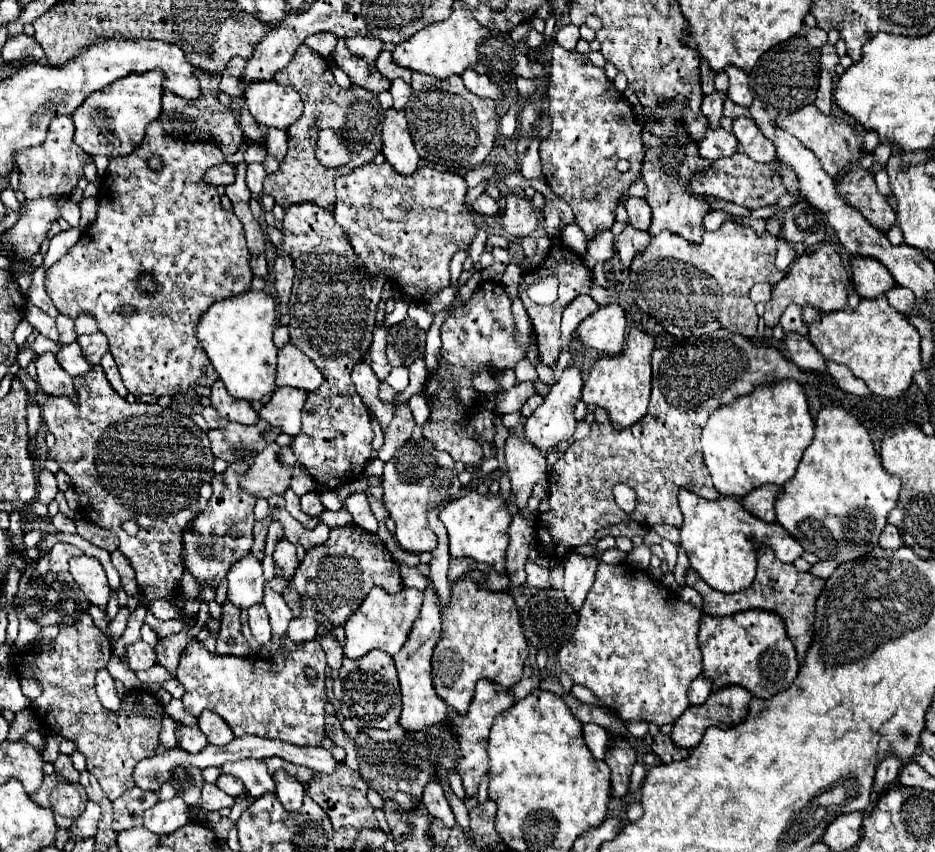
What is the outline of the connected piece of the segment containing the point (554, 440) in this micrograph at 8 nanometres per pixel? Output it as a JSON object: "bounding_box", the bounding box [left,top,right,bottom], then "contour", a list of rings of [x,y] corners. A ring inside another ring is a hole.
{"bounding_box":[524,354,584,454],"contour":[[[574,354],[572,364],[562,372],[562,378],[550,388],[550,392],[544,396],[544,402],[532,412],[532,416],[526,420],[524,436],[528,442],[532,442],[536,448],[540,448],[544,454],[550,452],[558,442],[570,440],[576,428],[576,418],[572,414],[576,402],[580,400],[580,392],[584,386],[584,370],[582,370],[582,356]]]}

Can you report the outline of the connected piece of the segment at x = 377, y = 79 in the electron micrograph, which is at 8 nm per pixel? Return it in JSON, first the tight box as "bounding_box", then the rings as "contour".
{"bounding_box":[332,38,390,92],"contour":[[[338,38],[336,50],[332,52],[332,60],[338,68],[342,68],[348,74],[352,84],[358,84],[372,92],[390,88],[390,82],[378,72],[376,66],[370,66],[364,58],[350,54],[350,50],[346,48],[346,38]]]}

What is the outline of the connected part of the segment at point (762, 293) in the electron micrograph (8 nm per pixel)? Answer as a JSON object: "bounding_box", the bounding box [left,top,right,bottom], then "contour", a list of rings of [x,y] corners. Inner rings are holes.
{"bounding_box":[750,284,772,302],"contour":[[[754,284],[754,288],[750,290],[750,298],[752,302],[768,302],[770,300],[770,292],[772,292],[772,286],[770,284]]]}

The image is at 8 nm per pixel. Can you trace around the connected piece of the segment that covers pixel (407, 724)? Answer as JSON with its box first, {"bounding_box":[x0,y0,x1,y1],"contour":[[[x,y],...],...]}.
{"bounding_box":[394,586,448,730],"contour":[[[428,586],[424,592],[420,618],[414,622],[414,628],[410,630],[410,636],[402,646],[402,650],[394,656],[394,664],[400,678],[400,690],[402,690],[402,716],[400,716],[402,728],[422,730],[426,726],[438,724],[446,716],[448,704],[442,702],[434,690],[432,666],[430,666],[430,658],[434,652],[434,644],[438,644],[438,636],[440,636],[440,606],[434,590]]]}

